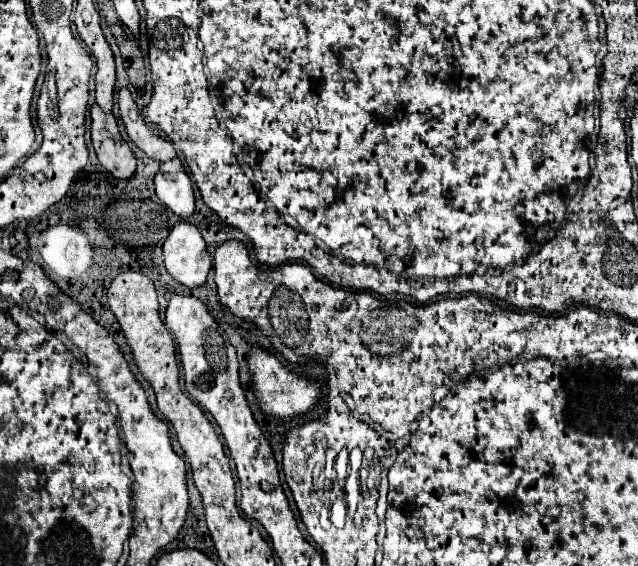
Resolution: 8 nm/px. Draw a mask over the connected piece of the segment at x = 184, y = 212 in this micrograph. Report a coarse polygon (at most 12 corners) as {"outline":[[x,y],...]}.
{"outline":[[179,158],[161,164],[157,198],[179,218],[195,212],[193,184]]}

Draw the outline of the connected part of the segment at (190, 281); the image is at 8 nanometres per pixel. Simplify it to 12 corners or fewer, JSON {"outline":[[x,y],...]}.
{"outline":[[179,222],[163,244],[173,280],[203,286],[211,270],[205,240]]}

